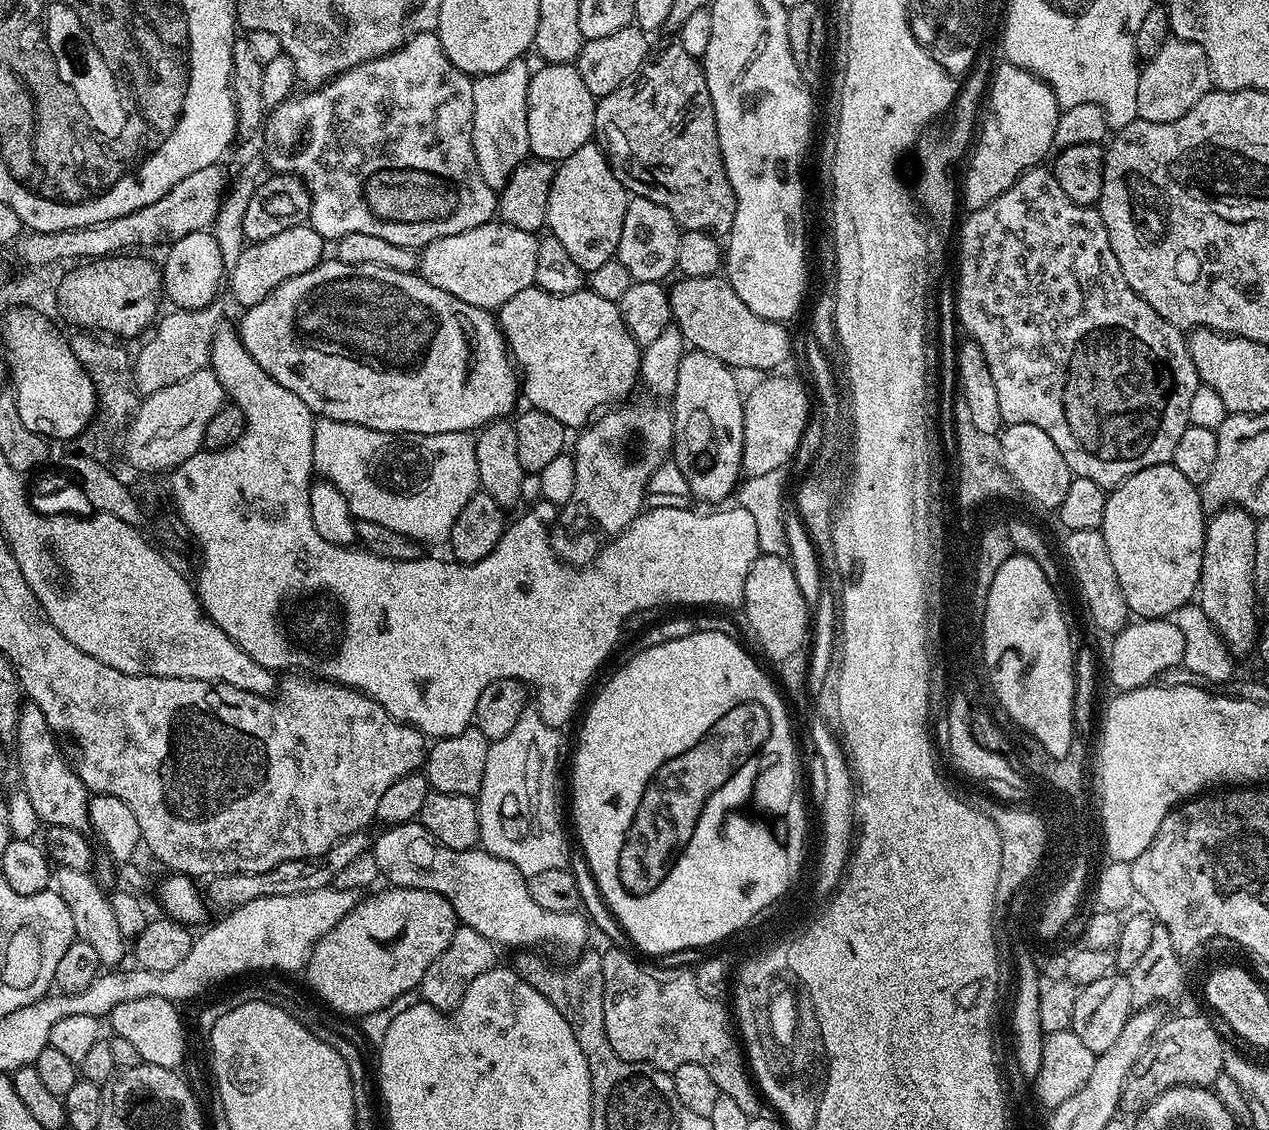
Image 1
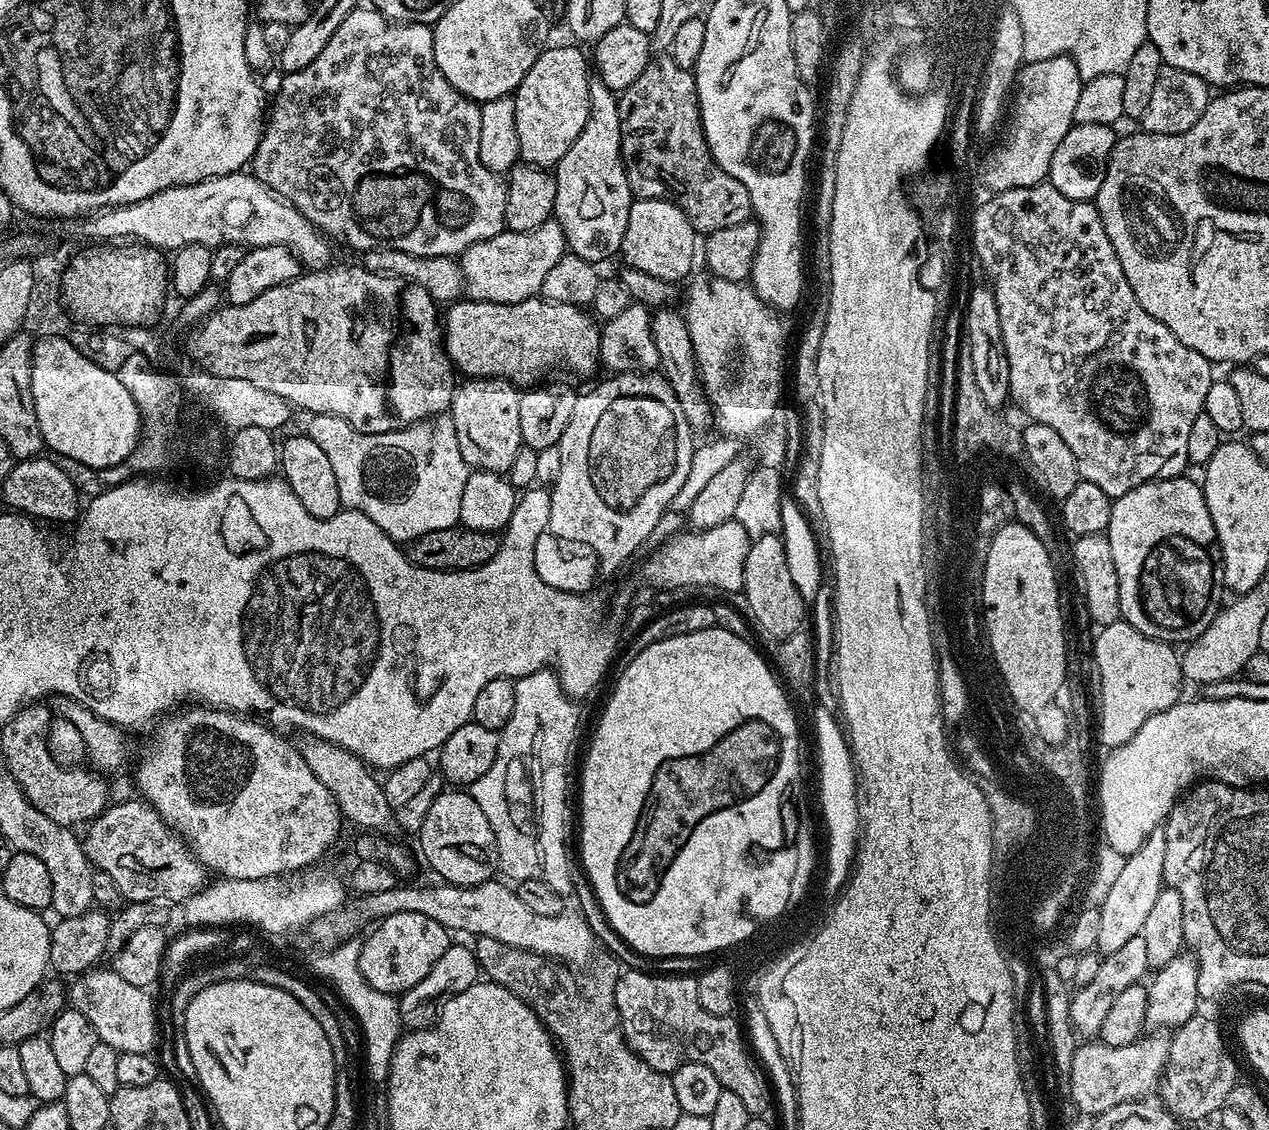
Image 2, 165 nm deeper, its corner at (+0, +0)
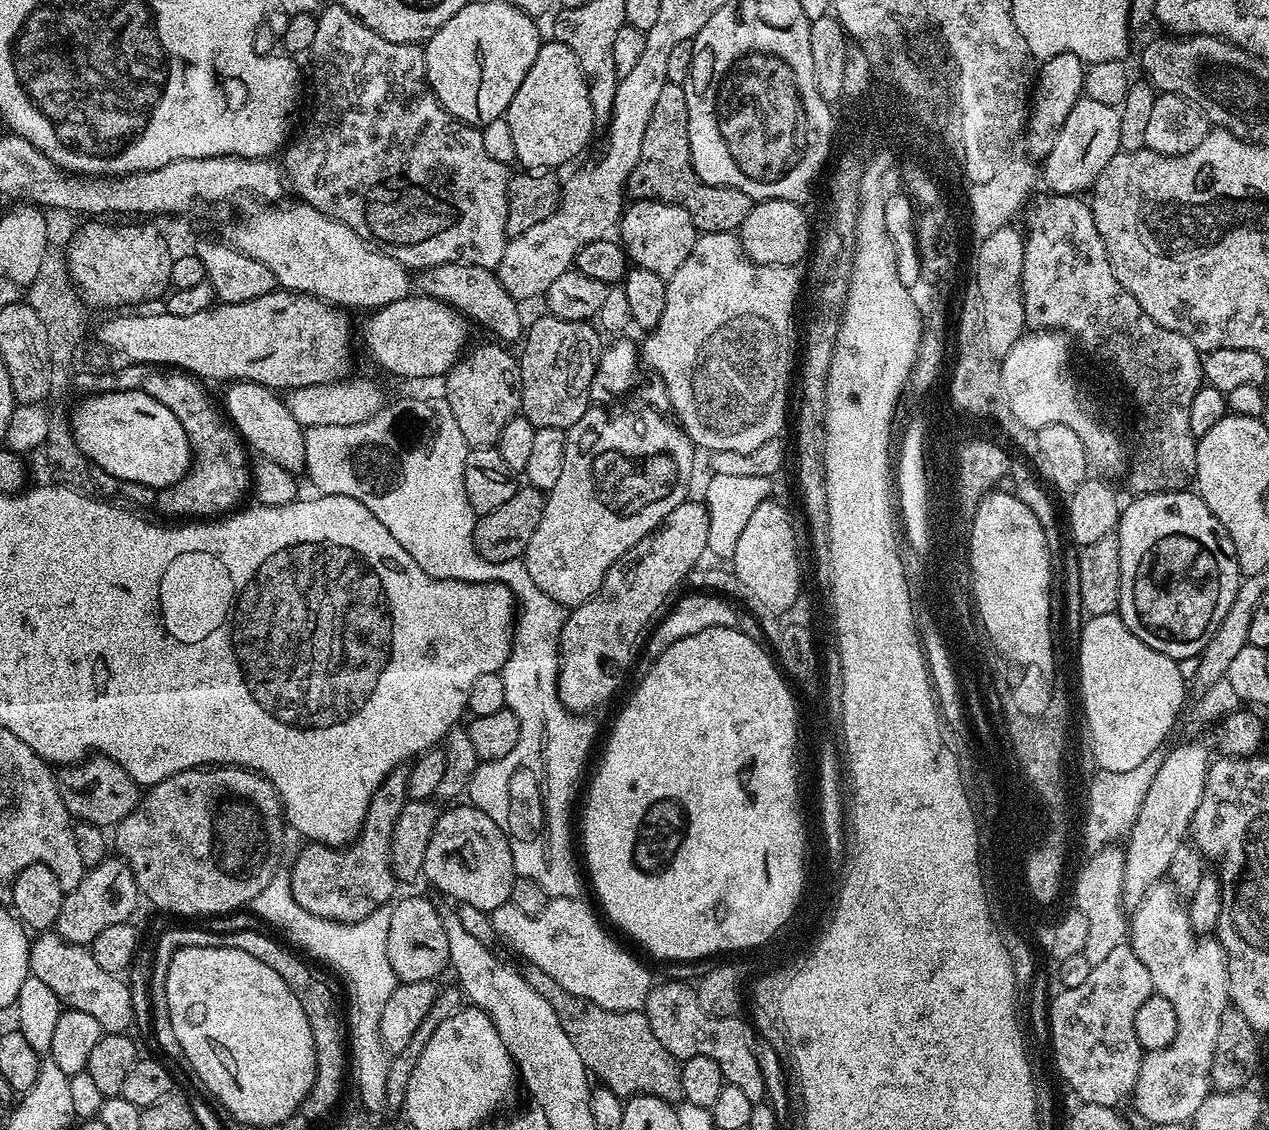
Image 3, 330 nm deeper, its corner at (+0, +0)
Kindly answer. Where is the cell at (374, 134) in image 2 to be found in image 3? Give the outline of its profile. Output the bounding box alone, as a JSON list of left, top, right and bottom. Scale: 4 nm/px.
[282,2,510,270]

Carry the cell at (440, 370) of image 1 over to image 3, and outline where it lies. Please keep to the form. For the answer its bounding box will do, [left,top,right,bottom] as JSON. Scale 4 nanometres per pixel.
[96,290,353,390]

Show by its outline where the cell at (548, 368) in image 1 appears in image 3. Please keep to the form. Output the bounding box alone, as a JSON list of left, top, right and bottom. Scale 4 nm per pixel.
[364,294,469,380]

